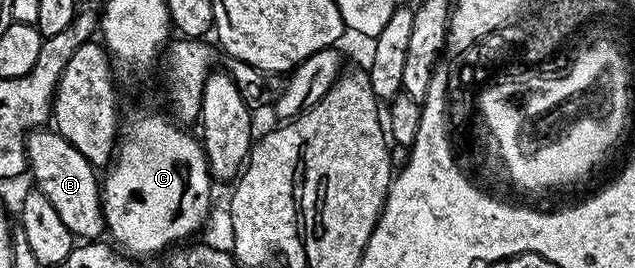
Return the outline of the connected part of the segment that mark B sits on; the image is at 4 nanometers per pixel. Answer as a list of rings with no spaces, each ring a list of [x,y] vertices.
[[[54,130],[32,131],[26,137],[25,147],[29,176],[35,179],[34,187],[45,194],[49,202],[53,202],[53,210],[57,210],[61,222],[65,222],[72,237],[83,242],[98,241],[102,237],[99,235],[104,235],[105,225],[101,180],[98,175],[95,177],[96,165],[90,164],[81,150],[77,150]]]

